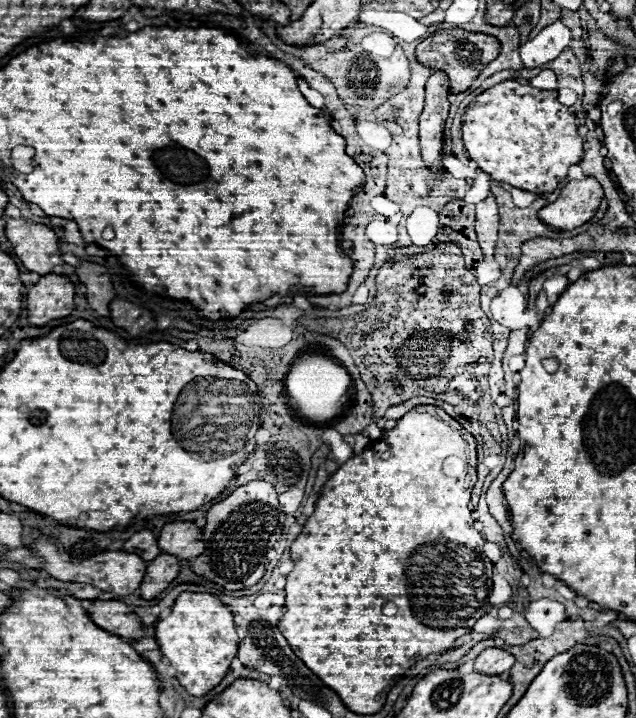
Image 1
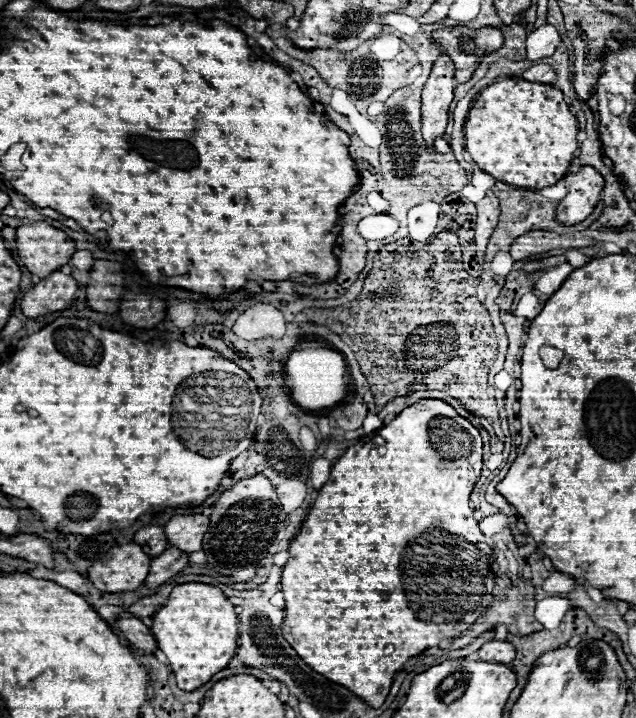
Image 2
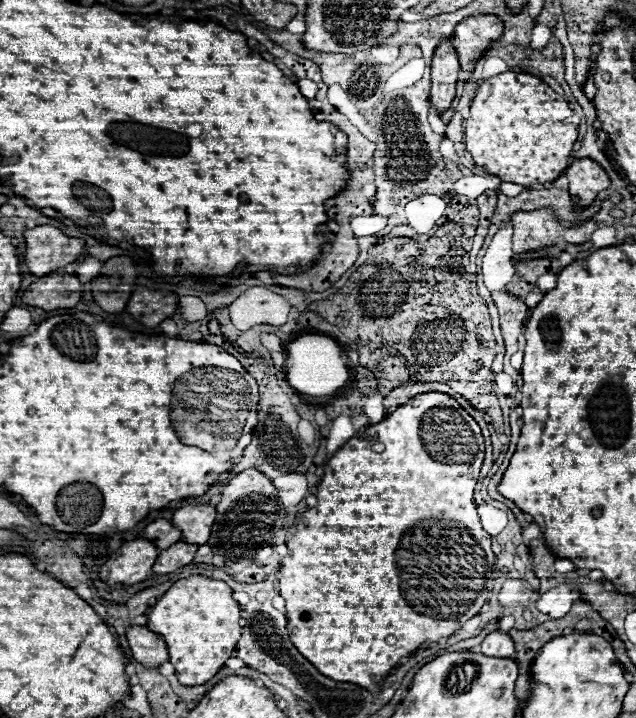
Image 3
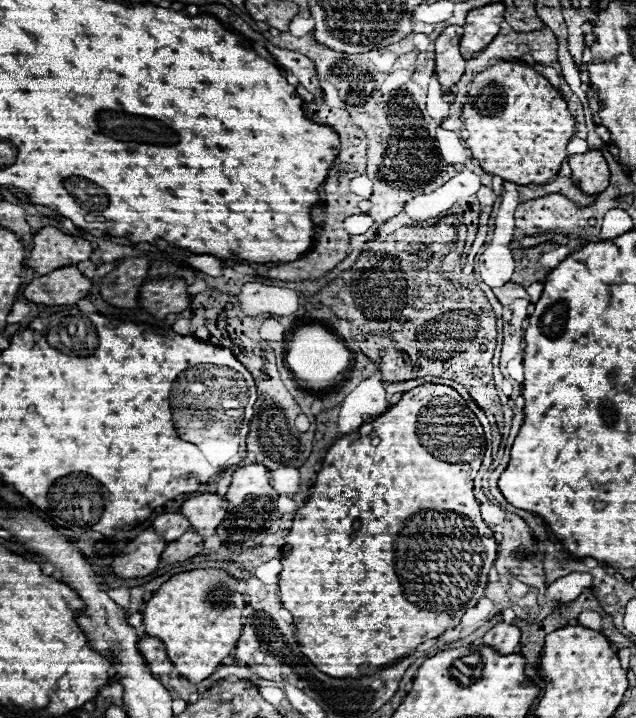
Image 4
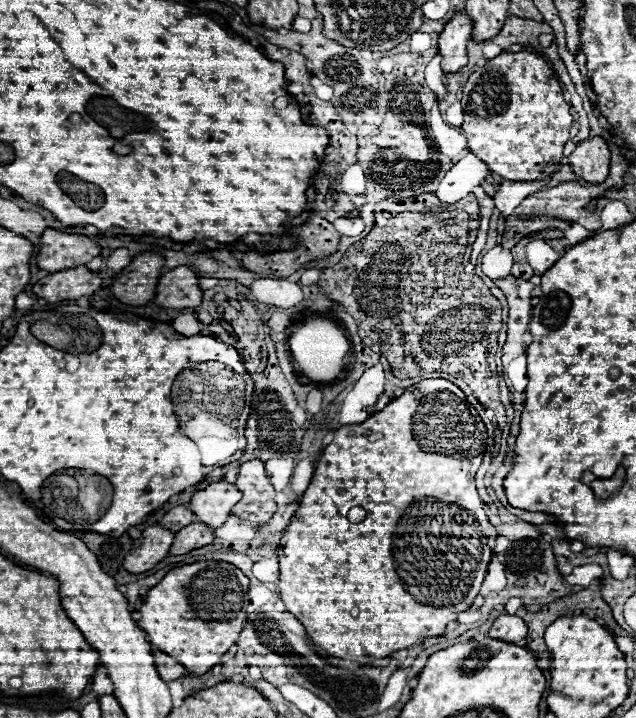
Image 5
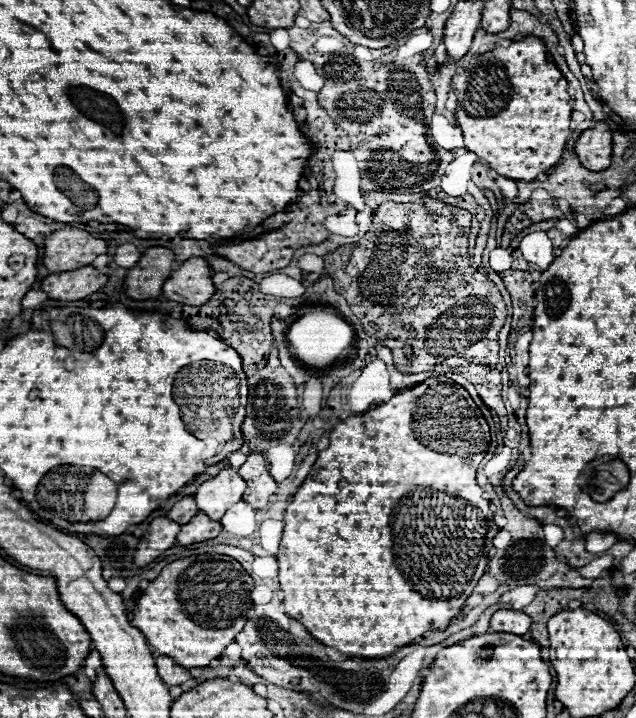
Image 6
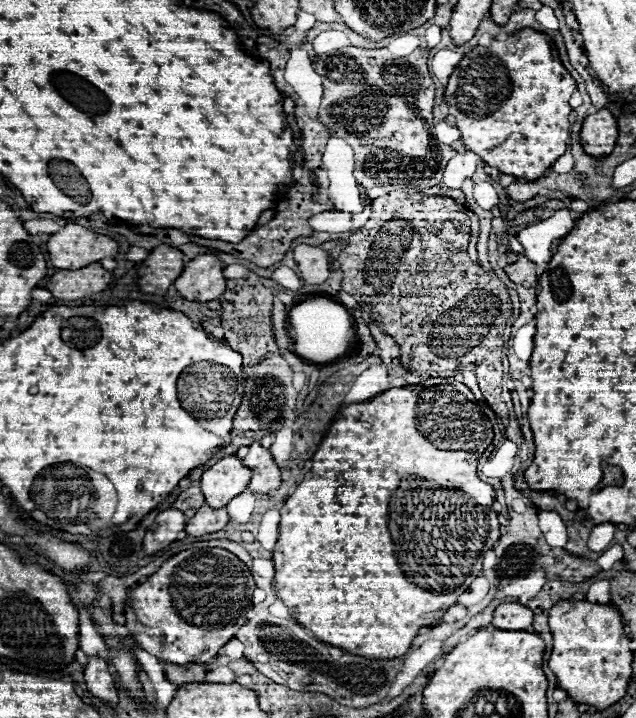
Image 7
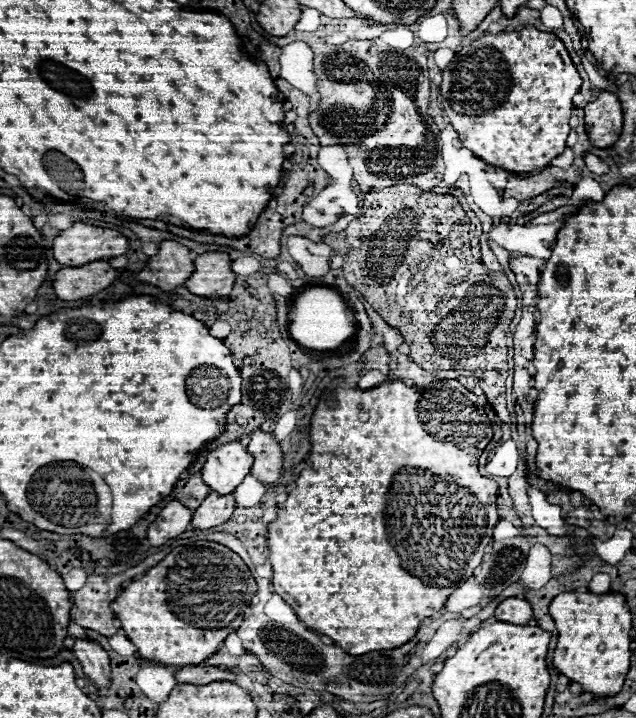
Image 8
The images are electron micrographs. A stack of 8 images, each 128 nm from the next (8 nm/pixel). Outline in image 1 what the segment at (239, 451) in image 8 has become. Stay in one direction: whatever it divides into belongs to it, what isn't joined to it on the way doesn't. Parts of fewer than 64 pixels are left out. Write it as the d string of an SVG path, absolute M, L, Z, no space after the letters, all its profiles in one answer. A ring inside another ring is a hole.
M172 522L166 524L158 536L158 546L162 552L178 556L180 560L198 558L204 550L202 530L194 522Z

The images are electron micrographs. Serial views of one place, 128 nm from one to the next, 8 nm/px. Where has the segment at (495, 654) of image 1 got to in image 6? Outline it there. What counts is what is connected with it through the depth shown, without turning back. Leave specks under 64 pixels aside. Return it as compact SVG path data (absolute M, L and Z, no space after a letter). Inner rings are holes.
M498 610L490 620L490 630L524 636L530 630L530 618L520 610Z

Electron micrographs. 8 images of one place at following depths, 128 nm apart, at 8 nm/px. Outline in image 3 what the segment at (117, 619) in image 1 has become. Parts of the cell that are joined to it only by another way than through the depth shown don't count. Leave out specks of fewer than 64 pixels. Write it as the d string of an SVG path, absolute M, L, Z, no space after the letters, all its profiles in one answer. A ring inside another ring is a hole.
M136 626L126 630L126 638L132 650L132 656L148 666L148 668L158 668L162 662L168 660L168 650L164 646L164 640L150 632L146 626Z

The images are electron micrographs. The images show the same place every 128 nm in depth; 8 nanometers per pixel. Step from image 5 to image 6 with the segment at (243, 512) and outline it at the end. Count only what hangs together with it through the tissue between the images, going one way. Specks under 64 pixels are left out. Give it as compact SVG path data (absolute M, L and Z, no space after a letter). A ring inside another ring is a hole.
M248 454L246 462L242 464L242 468L238 470L240 478L246 480L246 492L242 496L244 502L248 502L252 508L260 508L262 504L268 502L268 498L272 494L276 494L278 484L274 482L274 478L268 474L266 470L266 460L262 454Z

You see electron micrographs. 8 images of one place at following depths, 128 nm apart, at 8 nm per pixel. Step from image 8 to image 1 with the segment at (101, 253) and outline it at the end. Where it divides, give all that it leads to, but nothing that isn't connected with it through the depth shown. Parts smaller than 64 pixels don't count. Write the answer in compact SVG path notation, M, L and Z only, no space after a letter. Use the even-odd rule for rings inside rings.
M8 218L6 238L14 246L14 254L30 272L46 276L54 266L64 264L60 258L58 238L44 224L32 224L24 218Z

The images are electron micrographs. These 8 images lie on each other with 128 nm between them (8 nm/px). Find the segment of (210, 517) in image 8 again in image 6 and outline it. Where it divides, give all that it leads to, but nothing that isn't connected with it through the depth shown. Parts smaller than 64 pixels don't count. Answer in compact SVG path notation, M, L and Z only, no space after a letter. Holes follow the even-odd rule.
M196 514L188 524L182 526L176 540L178 540L180 546L190 546L190 544L196 544L196 542L212 540L220 532L222 532L220 522L212 522L206 514Z

